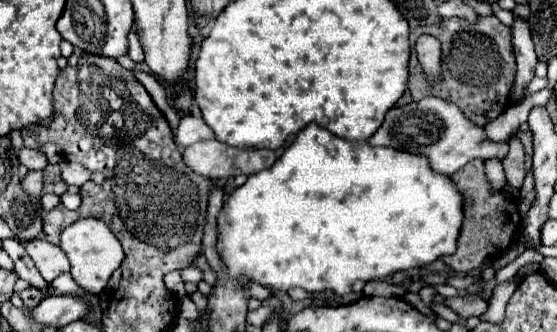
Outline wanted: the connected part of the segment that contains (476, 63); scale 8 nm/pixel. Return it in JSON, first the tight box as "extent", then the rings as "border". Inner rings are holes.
{"extent":[408,17,516,127],"border":[[[480,17],[476,25],[466,23],[464,19],[442,19],[438,25],[430,27],[416,27],[410,33],[412,43],[412,57],[410,57],[410,79],[408,89],[412,93],[414,101],[420,101],[428,95],[436,95],[440,99],[448,99],[450,103],[456,103],[464,115],[480,125],[486,127],[492,119],[496,119],[500,113],[504,113],[508,105],[508,93],[510,85],[514,81],[516,73],[516,61],[512,53],[512,41],[508,27],[502,25],[496,17]],[[420,35],[434,35],[442,43],[442,83],[436,83],[434,87],[426,85],[424,71],[416,59],[414,43]]]}

